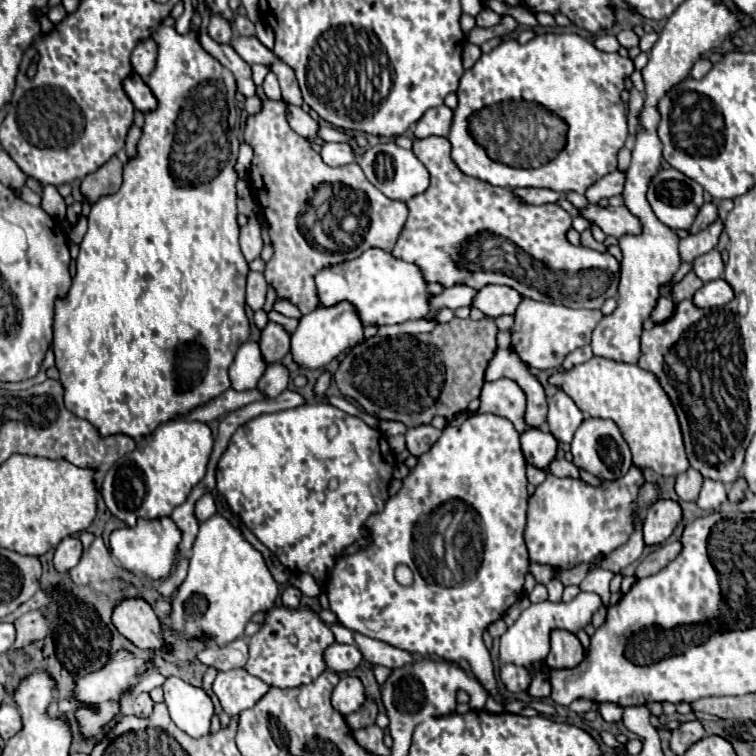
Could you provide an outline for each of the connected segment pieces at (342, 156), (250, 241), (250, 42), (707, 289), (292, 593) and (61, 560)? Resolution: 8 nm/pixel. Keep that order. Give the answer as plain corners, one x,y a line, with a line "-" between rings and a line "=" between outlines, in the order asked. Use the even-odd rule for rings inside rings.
326,142
320,150
320,156
328,166
344,166
356,160
354,148
350,144
336,144
336,142
=
250,216
248,224
240,228
240,246
242,246
242,254
248,262
258,258
262,252
264,244
262,244
262,236
260,236
260,224
254,216
=
234,36
230,46
240,54
242,60
246,60
248,64
264,64
264,66
272,66
276,62
276,54
266,48
256,36
=
712,280
706,282
696,294
694,294
694,304
700,308
714,308
714,306
724,306
734,298
734,290
726,280
=
286,586
280,598
282,598
282,604
286,608
298,608
300,606
300,598
302,598
302,592
296,586
=
72,536
64,538
58,544
56,552
54,552
54,566
56,566
56,570
66,572
66,570
74,568
78,564
82,552
84,552
84,548
82,548
82,542
78,538
72,538

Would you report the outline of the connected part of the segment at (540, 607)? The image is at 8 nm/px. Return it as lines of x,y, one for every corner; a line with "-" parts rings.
580,592
572,602
564,604
552,604
550,600
540,602
540,604
532,604
530,608
526,608
520,618
502,634
500,638
500,660
504,664
516,664
516,666
524,666
524,668
534,668
534,664
542,662
548,652
550,652
550,632
554,628
564,628
572,634
576,634
578,630
584,630
586,624
590,624
592,614
600,608
600,596
594,592

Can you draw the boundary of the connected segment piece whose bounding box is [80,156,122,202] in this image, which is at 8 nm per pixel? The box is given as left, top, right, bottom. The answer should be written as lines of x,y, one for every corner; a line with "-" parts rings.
114,156
96,172
84,176
80,188
90,202
96,202
100,196
114,194
120,188
120,182
122,182
122,162

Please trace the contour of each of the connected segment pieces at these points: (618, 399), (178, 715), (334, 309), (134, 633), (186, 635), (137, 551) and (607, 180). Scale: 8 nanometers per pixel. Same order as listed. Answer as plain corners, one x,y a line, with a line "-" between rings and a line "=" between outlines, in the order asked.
594,356
564,374
554,374
550,382
562,390
568,390
568,396
574,398
576,406
584,414
614,420
632,450
632,460
636,466
652,468
662,476
676,476
688,470
690,462
684,452
680,422
656,374
640,368
638,364
624,364
=
174,676
168,678
162,688
164,702
174,724
192,738
206,736
210,730
210,720
214,716
214,706
206,690
=
338,302
334,306
320,306
314,312
300,318
296,332
292,334
292,354
300,366
306,368
324,368
340,352
356,346
364,340
364,326
350,302
=
142,598
120,600
112,610
112,624
140,650
160,650
164,646
160,620
=
214,514
208,522
200,524
190,552
188,576
172,596
172,612
164,620
186,642
198,640
206,646
226,646
244,634
244,626
256,612
270,610
276,598
278,584
266,568
262,554
246,542
238,528
220,514
=
160,518
156,522
138,522
134,528
114,530
110,536
112,556
122,564
122,568
144,574
152,580
166,578
172,572
172,566
178,558
178,544
180,544
180,530
170,518
=
614,170
612,174
606,174
604,178
600,178
598,182
594,182
588,190
586,190
586,198
588,202
600,202
602,198
612,198
618,196
620,190
624,188
624,172

